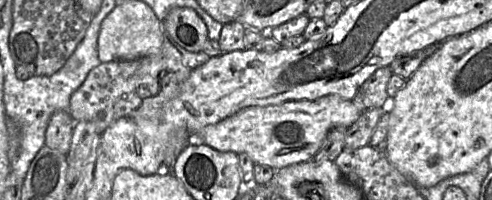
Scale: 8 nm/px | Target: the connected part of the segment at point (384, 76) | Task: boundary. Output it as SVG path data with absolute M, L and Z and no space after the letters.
M390 66L377 69L358 89L352 99L363 112L367 109L382 107L387 98L387 84L392 76Z

